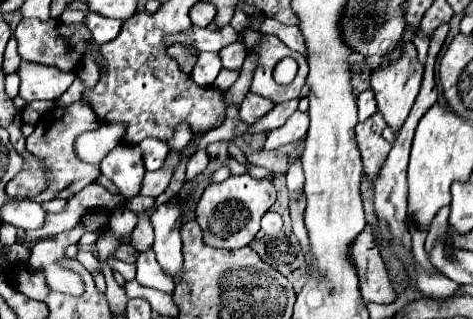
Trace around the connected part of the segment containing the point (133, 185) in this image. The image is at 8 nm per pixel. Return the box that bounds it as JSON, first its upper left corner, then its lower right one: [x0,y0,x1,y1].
[100,143,145,199]

